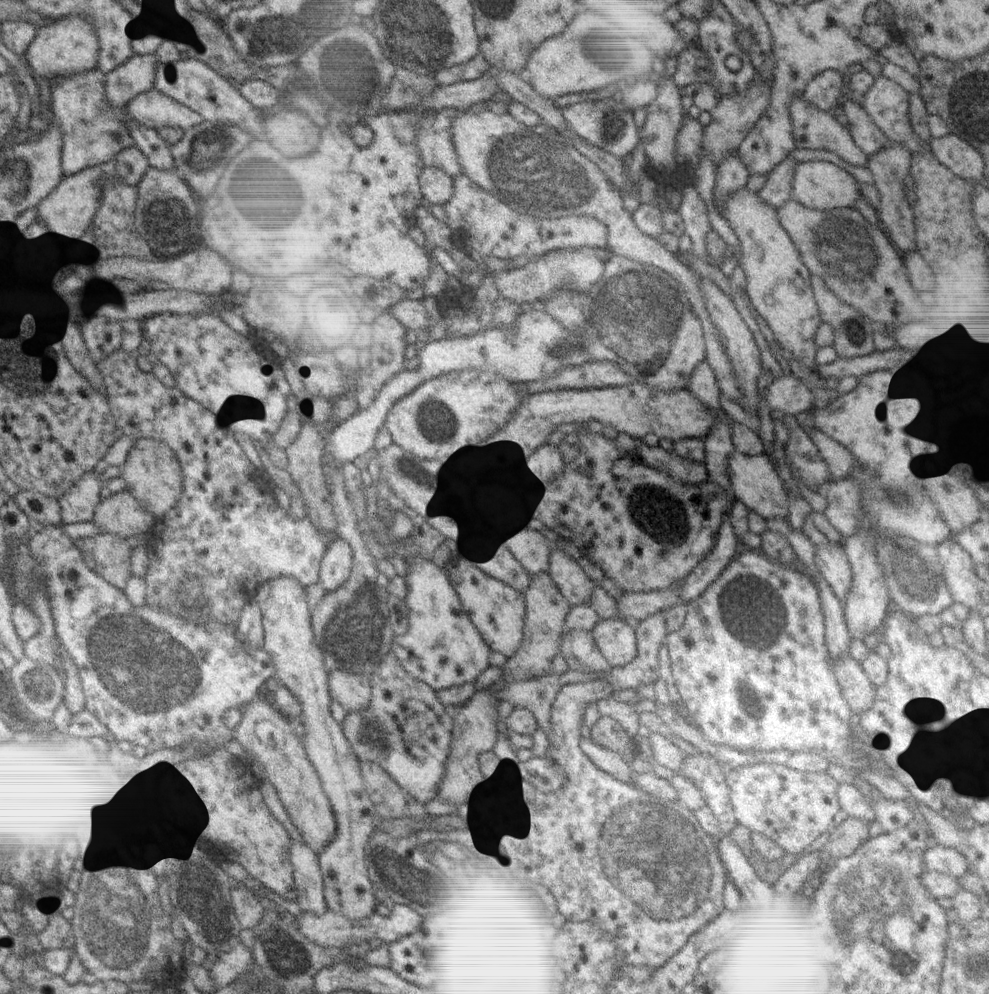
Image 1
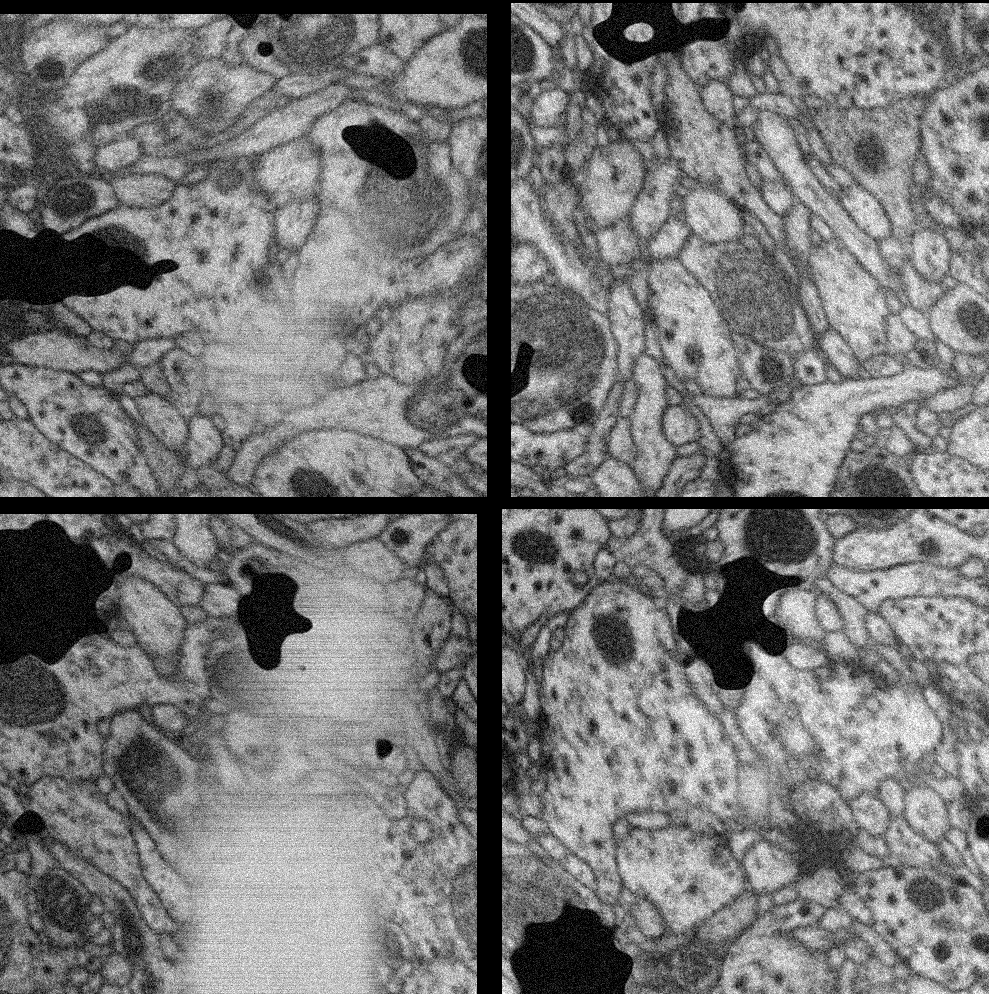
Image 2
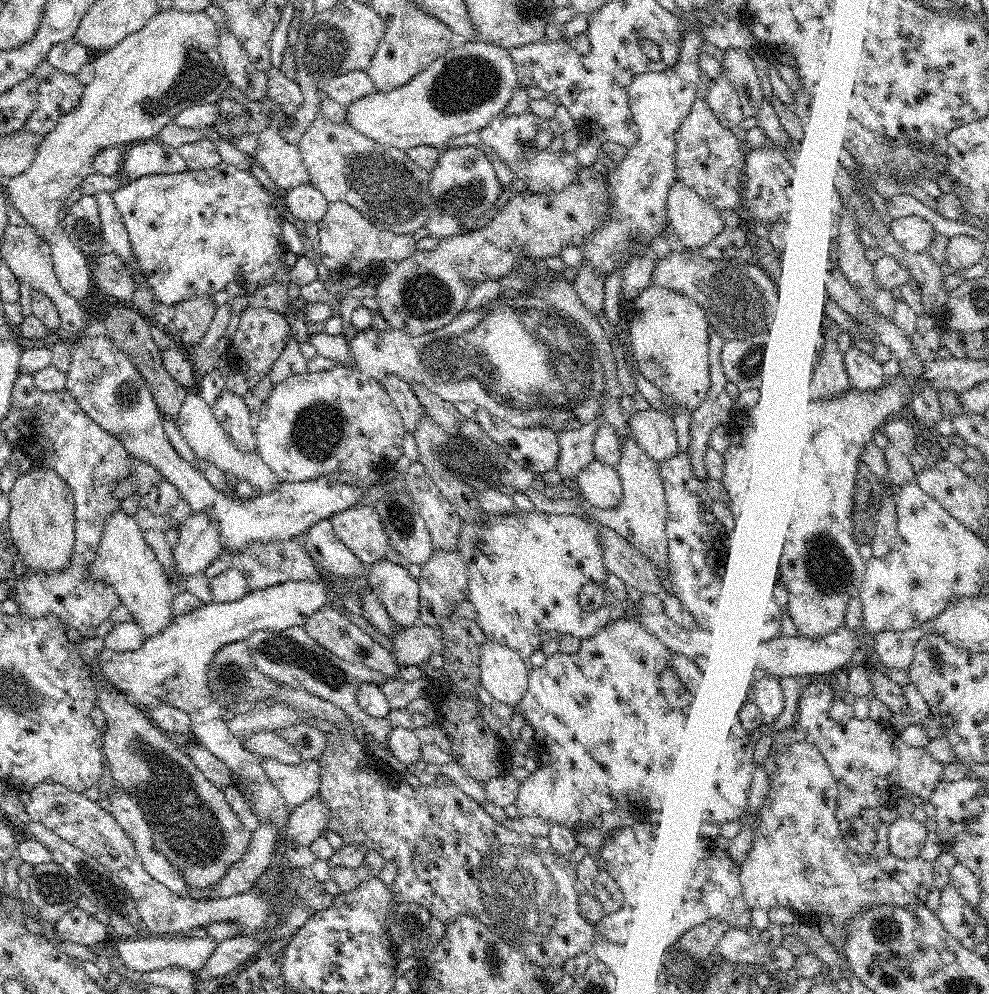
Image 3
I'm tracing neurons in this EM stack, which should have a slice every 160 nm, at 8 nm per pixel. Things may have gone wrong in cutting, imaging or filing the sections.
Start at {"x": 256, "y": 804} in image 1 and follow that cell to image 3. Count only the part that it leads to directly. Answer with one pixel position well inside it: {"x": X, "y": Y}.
{"x": 74, "y": 818}

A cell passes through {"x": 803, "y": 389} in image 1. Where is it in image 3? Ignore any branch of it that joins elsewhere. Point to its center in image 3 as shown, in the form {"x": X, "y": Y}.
{"x": 653, "y": 431}

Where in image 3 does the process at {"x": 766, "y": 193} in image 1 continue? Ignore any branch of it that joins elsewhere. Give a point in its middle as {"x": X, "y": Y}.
{"x": 637, "y": 276}

